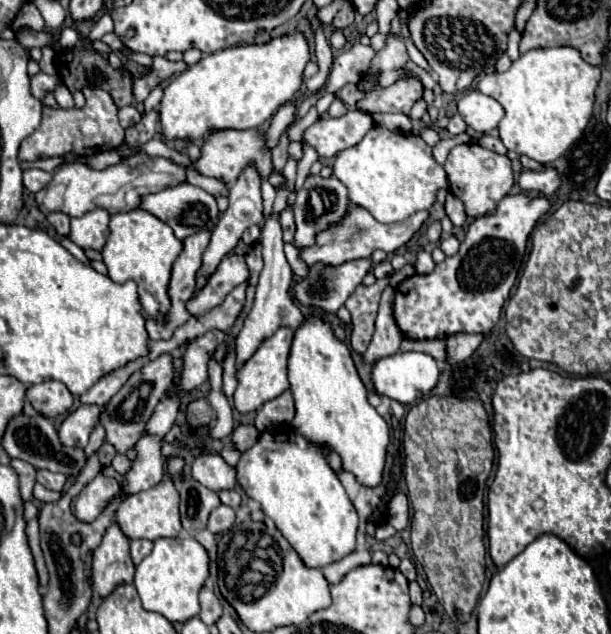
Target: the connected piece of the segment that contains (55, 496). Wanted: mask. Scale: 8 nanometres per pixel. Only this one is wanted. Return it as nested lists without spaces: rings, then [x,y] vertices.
[[[36,483],[36,485],[34,485],[34,499],[42,501],[42,503],[50,503],[50,501],[58,501],[58,499],[60,499],[60,493],[50,491],[50,489],[46,489],[44,485]]]

